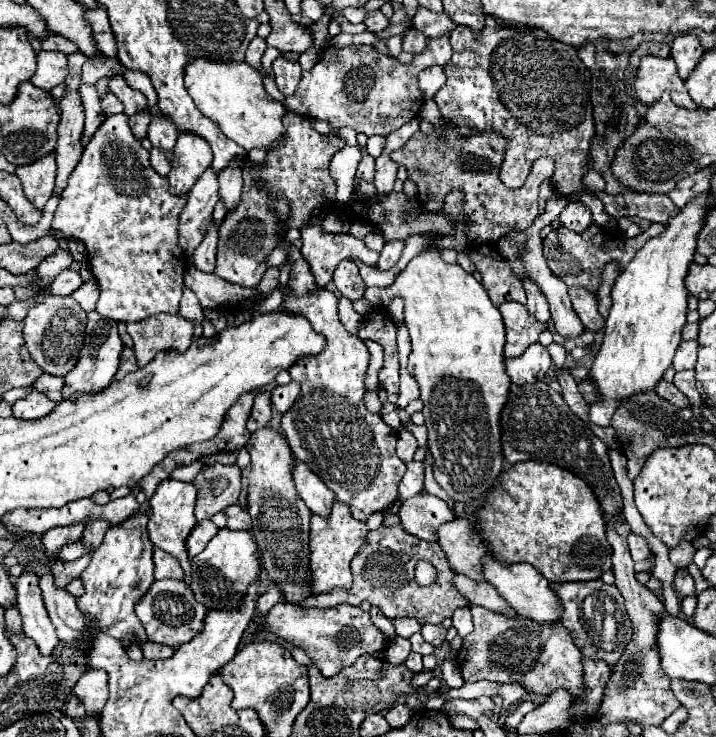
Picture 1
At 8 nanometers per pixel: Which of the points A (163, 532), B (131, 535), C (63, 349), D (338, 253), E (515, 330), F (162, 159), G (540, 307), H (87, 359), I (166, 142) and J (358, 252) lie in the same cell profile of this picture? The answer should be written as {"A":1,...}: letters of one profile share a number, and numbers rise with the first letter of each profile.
{"A":1,"B":2,"C":3,"D":4,"E":5,"F":6,"G":7,"H":8,"I":9,"J":4}

